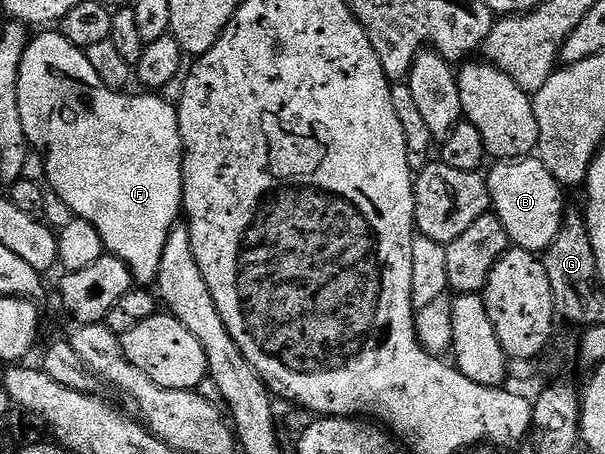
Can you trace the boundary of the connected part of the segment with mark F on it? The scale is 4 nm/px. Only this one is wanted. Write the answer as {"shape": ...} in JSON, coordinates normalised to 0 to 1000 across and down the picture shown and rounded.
{"shape":[[[66,70],[61,75],[66,77],[61,84],[58,77],[48,90],[43,115],[36,123],[33,165],[26,187],[30,194],[30,247],[36,247],[36,282],[43,282],[48,324],[55,333],[64,335],[71,346],[73,381],[84,425],[94,427],[102,441],[109,441],[109,449],[124,478],[155,493],[155,502],[162,502],[162,520],[169,520],[174,553],[190,568],[200,568],[215,590],[220,615],[233,632],[250,632],[261,608],[261,581],[268,581],[268,546],[274,546],[274,529],[284,504],[299,487],[304,460],[304,304],[298,295],[298,253],[293,236],[258,203],[190,207],[172,183],[170,167],[159,156],[157,141],[145,130],[147,121],[131,101],[116,97],[116,88],[109,88],[96,70]]]}

